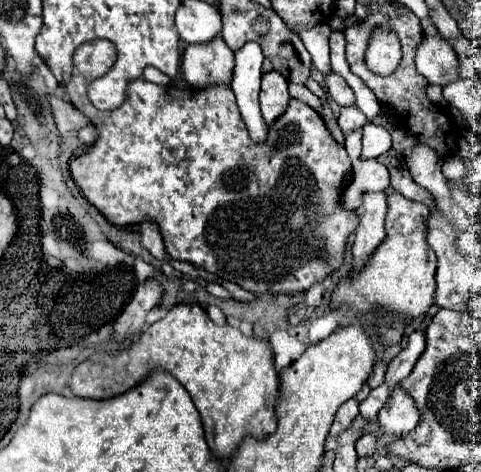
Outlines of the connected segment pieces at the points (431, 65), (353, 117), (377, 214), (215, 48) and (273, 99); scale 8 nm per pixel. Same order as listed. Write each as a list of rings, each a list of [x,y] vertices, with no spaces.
[[[424,36],[416,48],[416,68],[430,84],[448,84],[458,80],[458,60],[448,40]]]
[[[342,108],[340,116],[338,116],[338,124],[340,124],[340,130],[346,134],[346,132],[352,132],[360,126],[364,126],[368,120],[366,116],[358,110],[358,108]]]
[[[366,192],[362,194],[362,204],[358,208],[358,228],[354,232],[354,270],[360,270],[368,262],[374,248],[386,238],[384,218],[388,212],[386,192]]]
[[[212,40],[212,44],[190,44],[182,56],[182,72],[186,82],[200,90],[210,86],[230,86],[234,72],[234,52],[224,40]]]
[[[268,72],[262,76],[262,92],[260,92],[260,106],[266,124],[274,124],[288,108],[290,94],[288,94],[288,80],[284,80],[278,72]]]

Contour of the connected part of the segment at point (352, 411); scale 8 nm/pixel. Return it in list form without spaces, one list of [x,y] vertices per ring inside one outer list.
[[[350,398],[348,402],[342,404],[342,408],[338,410],[334,424],[330,428],[330,440],[334,440],[344,428],[348,428],[348,424],[352,424],[352,420],[358,416],[358,400]]]

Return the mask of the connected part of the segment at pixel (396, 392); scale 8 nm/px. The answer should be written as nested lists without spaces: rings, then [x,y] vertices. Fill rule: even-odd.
[[[396,384],[390,392],[388,402],[378,412],[380,426],[390,436],[404,436],[412,432],[420,420],[420,410],[416,408],[412,396]]]

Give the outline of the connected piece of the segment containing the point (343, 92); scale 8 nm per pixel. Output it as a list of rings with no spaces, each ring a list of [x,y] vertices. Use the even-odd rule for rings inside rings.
[[[326,74],[326,84],[328,84],[328,94],[340,104],[340,106],[356,106],[356,98],[352,88],[344,82],[342,76],[338,74]]]

